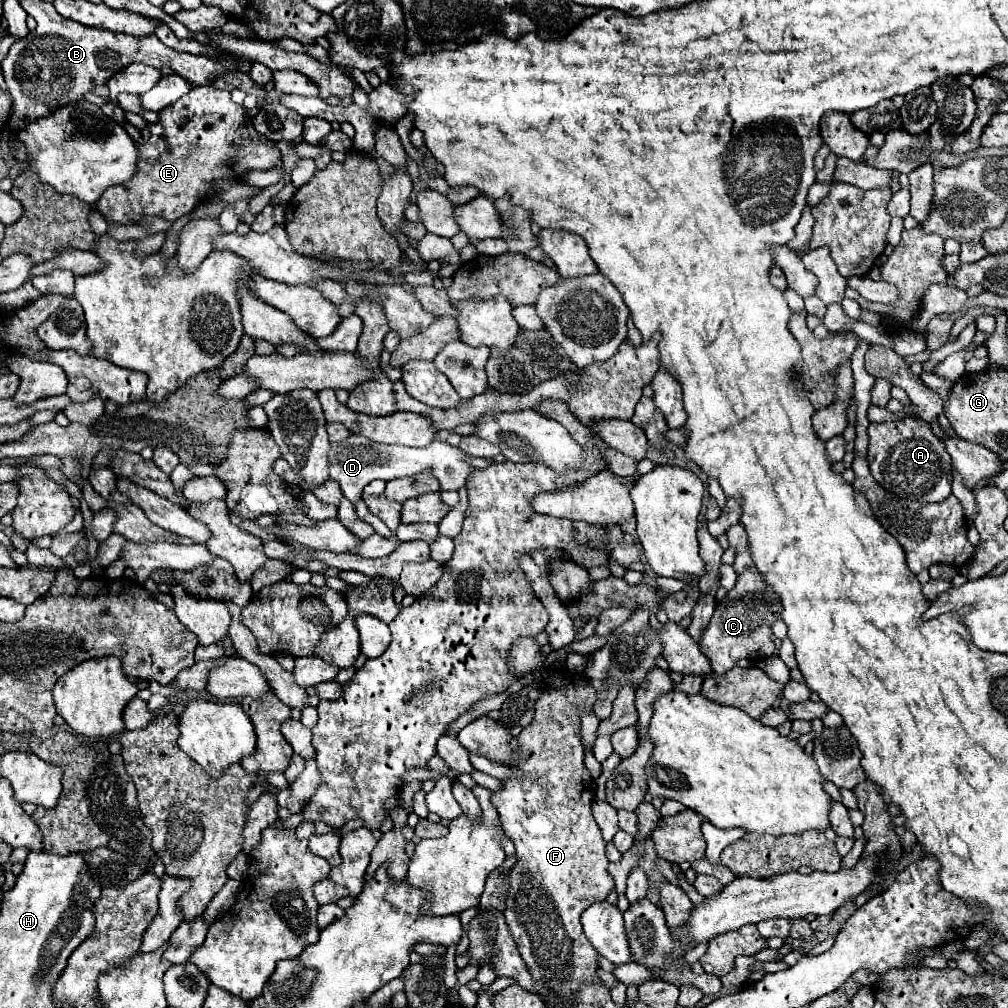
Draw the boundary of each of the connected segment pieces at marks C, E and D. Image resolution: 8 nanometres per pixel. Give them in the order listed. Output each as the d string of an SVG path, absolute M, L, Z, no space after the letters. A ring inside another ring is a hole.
M740 523L732 525L726 531L726 535L730 539L730 545L736 547L736 551L738 551L736 561L732 565L738 573L738 581L736 581L734 589L726 593L728 597L718 601L714 615L710 619L710 625L706 627L706 631L702 633L702 639L700 639L700 649L710 659L712 671L718 675L724 675L732 667L736 667L738 659L742 659L742 657L766 659L766 657L774 655L776 647L774 647L772 625L782 615L782 605L778 601L778 595L766 585L766 581L762 581L762 575L758 573L758 569L754 569L754 565L746 567L748 537L746 537L746 531L742 529L742 525Z
M194 87L192 93L188 93L174 105L158 111L158 117L160 119L156 123L148 123L144 129L140 129L142 137L136 143L138 169L134 173L134 179L122 185L112 185L110 189L106 189L106 193L102 193L96 203L96 209L116 223L134 223L138 217L146 215L158 215L174 223L176 219L188 215L202 199L206 199L210 187L218 179L244 181L250 169L268 171L280 163L280 149L276 147L276 143L268 141L252 127L252 119L246 115L246 107L232 103L228 91L220 91L214 87Z
M356 435L356 441L350 437L344 443L330 443L328 461L330 461L330 479L334 479L344 497L352 503L358 503L362 499L364 487L374 479L392 481L396 477L408 477L416 475L424 469L432 469L434 477L440 481L442 491L454 491L460 489L472 467L464 461L466 453L462 453L458 447L452 447L444 441L432 441L430 447L402 447L402 445L380 445L374 441L368 441L364 435Z

